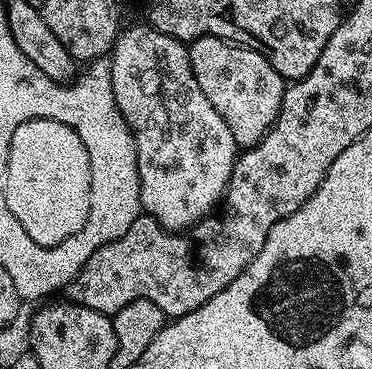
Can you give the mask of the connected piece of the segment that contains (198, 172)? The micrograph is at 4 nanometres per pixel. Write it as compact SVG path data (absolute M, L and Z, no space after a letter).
M152 26L144 27L126 27L118 35L109 60L111 86L115 102L133 131L144 215L158 220L162 228L181 234L192 229L222 203L239 149L235 138L231 138L231 130L227 130L227 122L219 118L219 110L207 102L207 94L203 94L203 90L199 90L199 82L195 82L186 41L176 40Z

